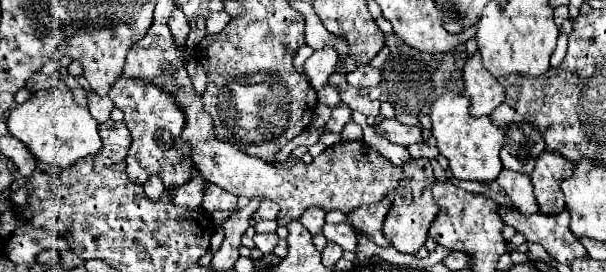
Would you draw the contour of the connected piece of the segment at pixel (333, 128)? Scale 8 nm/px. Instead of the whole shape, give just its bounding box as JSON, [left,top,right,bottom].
[327,106,351,134]

